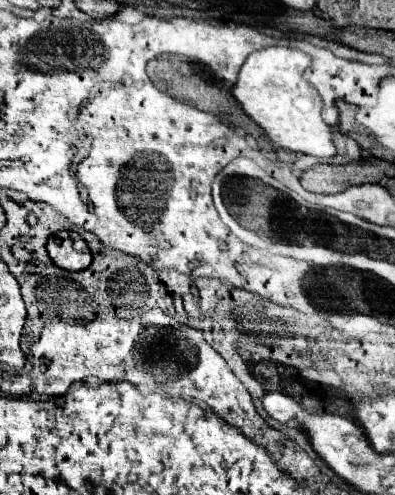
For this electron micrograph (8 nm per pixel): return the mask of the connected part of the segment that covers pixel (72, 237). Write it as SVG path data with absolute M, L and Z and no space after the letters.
M61 230L47 240L47 252L51 260L69 272L85 270L91 264L91 250L83 242L83 236L73 230Z

